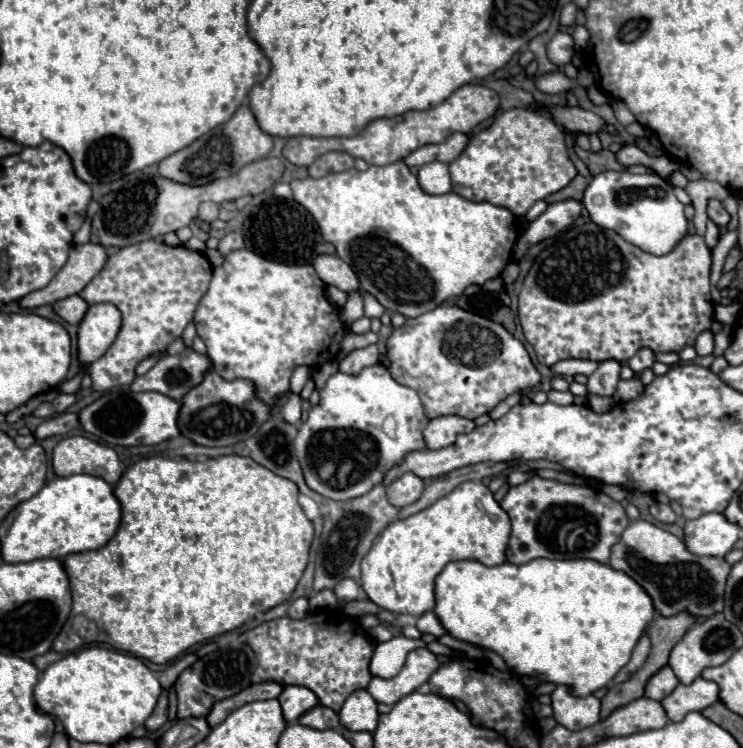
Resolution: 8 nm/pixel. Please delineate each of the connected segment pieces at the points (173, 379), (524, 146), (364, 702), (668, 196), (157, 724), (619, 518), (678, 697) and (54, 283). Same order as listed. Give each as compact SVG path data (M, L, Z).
M184 348L182 354L166 354L146 374L136 376L130 384L130 390L154 390L174 400L182 400L192 388L196 388L204 380L210 368L212 360L206 354L198 354L192 348Z
M512 108L498 114L490 128L474 134L464 152L450 162L452 190L472 202L490 202L508 208L514 216L526 216L528 208L564 186L576 176L566 152L564 130L548 116L528 108Z
M366 690L352 692L342 710L340 710L340 724L342 728L354 730L354 732L374 732L378 724L378 710L376 700Z
M602 172L592 178L582 202L592 222L616 230L626 242L632 242L650 254L668 254L668 250L672 250L688 230L684 204L676 200L670 182L658 174Z
M164 690L162 696L160 696L160 700L158 700L158 704L156 704L156 710L154 710L152 716L144 722L144 726L146 726L146 730L156 732L158 728L162 728L162 726L166 724L166 720L168 720L168 692Z
M534 476L528 482L510 488L500 506L508 512L512 520L510 550L514 564L526 564L534 558L590 558L598 562L608 562L610 548L616 544L616 538L620 538L624 526L628 526L630 522L624 508L604 492L578 484L560 484L556 480L544 480L540 476Z
M696 678L688 686L676 686L676 690L662 700L662 706L672 722L680 722L688 712L704 710L716 702L720 702L718 684L704 678Z
M94 242L72 246L68 262L64 268L50 280L46 288L34 290L20 300L22 308L36 308L44 304L52 304L56 300L74 296L84 290L84 286L102 270L106 264L106 248Z

